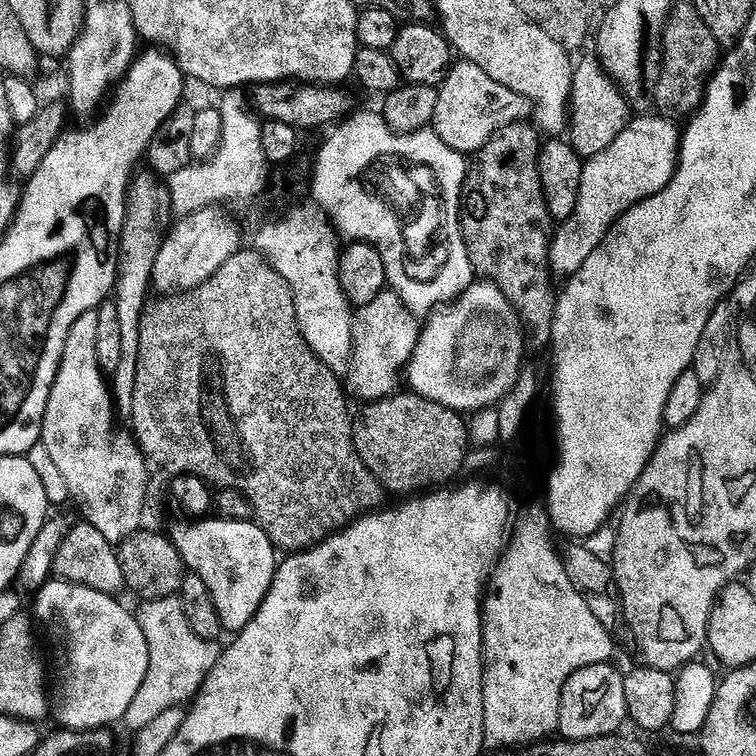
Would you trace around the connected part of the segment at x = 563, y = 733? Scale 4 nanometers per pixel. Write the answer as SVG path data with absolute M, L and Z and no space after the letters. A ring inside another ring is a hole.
M611 663L591 664L583 667L571 676L563 687L559 704L559 726L558 732L563 739L567 740L589 740L594 737L611 736L619 733L622 724L627 723L628 707L625 696L625 675L618 672Z

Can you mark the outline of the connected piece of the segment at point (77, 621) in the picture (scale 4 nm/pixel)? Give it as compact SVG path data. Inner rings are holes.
M59 578L49 579L48 583L35 593L36 612L44 620L49 620L52 624L60 624L60 628L64 631L64 636L68 639L68 665L64 668L64 681L60 684L60 697L54 700L54 716L56 712L56 720L61 724L64 730L74 732L91 732L98 728L108 728L112 724L120 724L124 719L126 710L130 710L130 702L134 702L134 694L138 694L138 690L142 690L142 682L146 678L146 670L150 666L150 650L146 646L146 634L142 634L142 626L139 619L135 615L132 616L116 601L115 595L107 592L99 592L93 588L87 588L81 584L71 584Z

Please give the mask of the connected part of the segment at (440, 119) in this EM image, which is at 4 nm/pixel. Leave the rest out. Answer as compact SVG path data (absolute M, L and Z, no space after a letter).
M461 59L459 63L453 63L447 69L443 77L444 85L439 85L438 110L434 114L431 127L442 143L452 147L454 151L475 154L504 125L523 121L529 115L530 106L518 94L491 80L481 67L472 65L465 59Z

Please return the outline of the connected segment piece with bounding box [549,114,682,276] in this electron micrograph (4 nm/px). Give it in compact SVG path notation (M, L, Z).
M651 115L633 117L602 154L585 163L574 214L557 227L559 230L549 243L549 265L557 275L576 273L620 217L636 204L660 193L672 180L679 164L682 134L671 119Z

